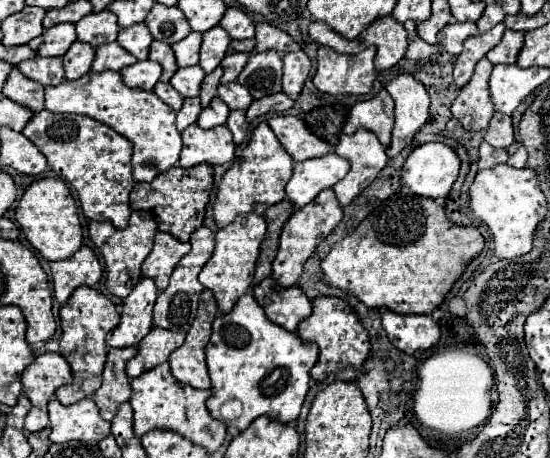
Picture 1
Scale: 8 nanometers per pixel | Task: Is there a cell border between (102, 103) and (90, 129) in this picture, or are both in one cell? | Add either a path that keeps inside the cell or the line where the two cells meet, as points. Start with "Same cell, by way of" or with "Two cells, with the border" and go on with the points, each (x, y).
Two cells, with the border (45, 109), (53, 113), (89, 116), (102, 124), (106, 124), (106, 126), (115, 130), (118, 134), (125, 136), (133, 146), (132, 165)

